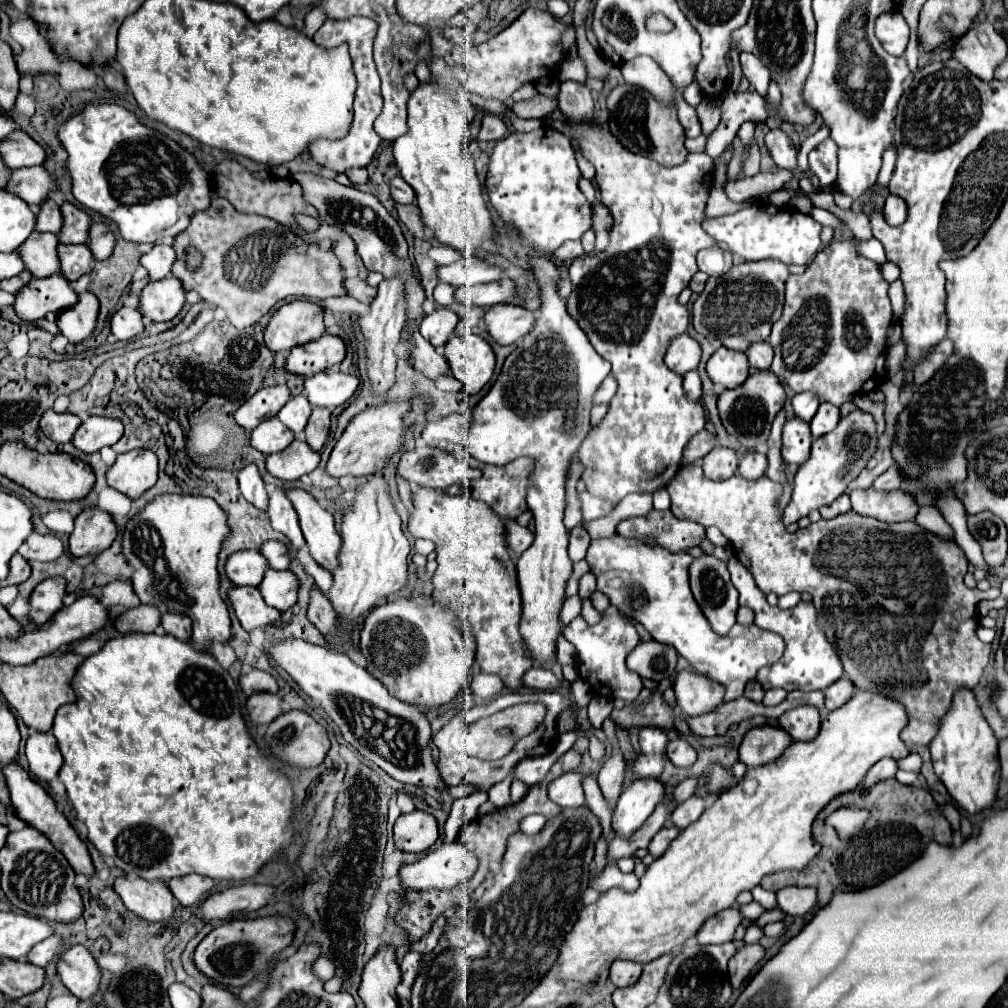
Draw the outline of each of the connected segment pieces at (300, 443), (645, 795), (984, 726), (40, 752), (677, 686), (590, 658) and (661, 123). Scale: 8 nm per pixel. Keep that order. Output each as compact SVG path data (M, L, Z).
M293 440L283 452L267 456L267 470L279 480L293 482L303 474L313 472L319 466L319 452L315 452L305 440Z
M633 780L619 796L613 812L615 836L627 838L651 816L653 808L661 802L665 784L659 780Z
M959 690L955 694L953 706L943 718L943 724L937 736L931 742L933 770L939 780L945 784L951 798L969 814L979 814L985 808L991 808L1001 780L1001 768L997 758L997 738L983 718L975 696L971 690Z
M51 732L31 734L25 744L25 754L29 760L31 774L47 782L51 782L57 776L63 764L63 758L57 746L57 738Z
M693 670L677 672L673 690L677 696L677 706L685 716L699 716L701 712L711 712L715 704L723 702L725 694L725 688L717 680L705 674L697 674Z
M609 606L601 614L601 620L597 624L587 624L585 618L579 614L563 630L563 634L577 650L577 668L579 668L579 676L583 680L591 682L593 686L595 684L605 686L609 696L623 698L625 702L633 702L639 696L639 692L643 688L643 684L639 686L641 678L625 666L627 654L639 644L639 634L637 634L635 626L619 614L619 610L615 606Z
M619 84L609 92L605 126L629 152L653 158L663 166L679 166L687 158L687 150L683 146L685 134L677 118L677 108L673 104L661 104L639 86Z

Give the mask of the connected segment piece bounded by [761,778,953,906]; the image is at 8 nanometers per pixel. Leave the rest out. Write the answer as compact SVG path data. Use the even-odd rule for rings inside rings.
M891 778L875 784L869 790L863 790L859 786L853 792L841 794L835 800L831 800L813 824L813 840L821 844L821 852L813 858L817 860L817 864L809 864L805 870L769 874L761 880L761 886L773 892L785 886L813 886L819 892L819 906L825 906L831 902L835 890L859 892L895 876L919 856L923 856L923 846L927 848L931 842L937 842L941 846L951 844L951 826L945 820L945 816L937 810L933 796L927 790L913 790L909 786L901 786L903 784ZM841 806L857 806L867 808L871 812L865 830L859 834L859 838L851 842L841 842L835 830L823 824L825 816L829 816Z

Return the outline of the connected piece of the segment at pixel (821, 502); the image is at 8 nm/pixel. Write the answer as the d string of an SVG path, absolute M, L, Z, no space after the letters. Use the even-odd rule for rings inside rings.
M855 410L849 416L841 418L837 428L829 434L817 438L813 442L813 450L807 462L803 462L793 480L791 502L783 510L783 524L793 524L799 518L807 516L811 510L819 510L831 504L837 496L841 496L849 482L859 476L859 472L867 466L871 456L877 450L877 428L875 420L869 412Z

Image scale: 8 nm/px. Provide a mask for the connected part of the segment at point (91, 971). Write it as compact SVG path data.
M85 946L67 948L57 964L57 974L71 994L79 1000L89 1000L99 990L101 970Z

